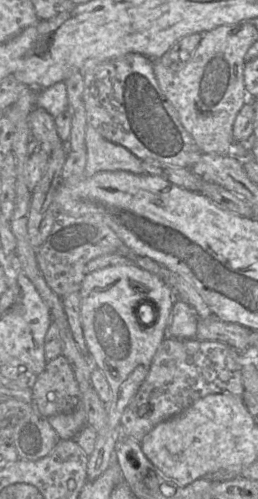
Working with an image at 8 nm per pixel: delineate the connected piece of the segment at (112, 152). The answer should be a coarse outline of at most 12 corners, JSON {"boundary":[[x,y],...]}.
{"boundary":[[89,124],[84,177],[145,174],[142,160]]}

